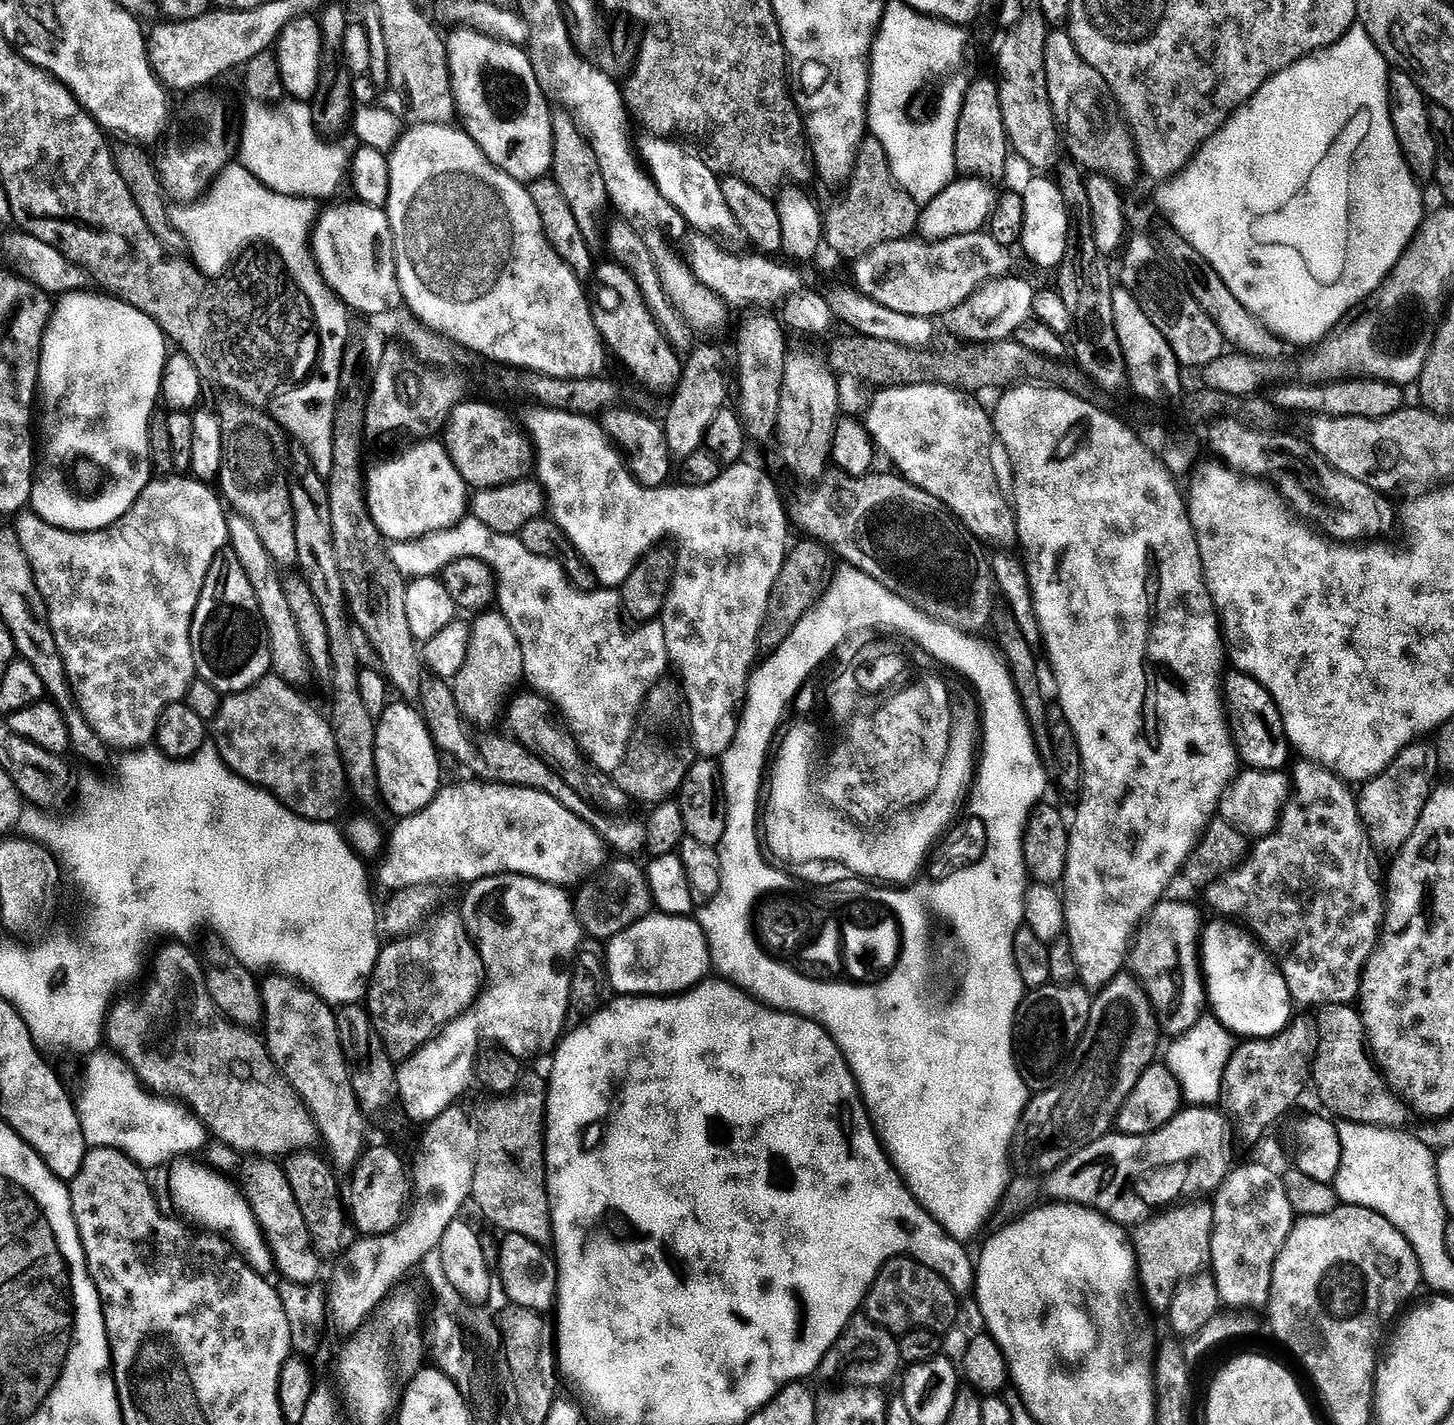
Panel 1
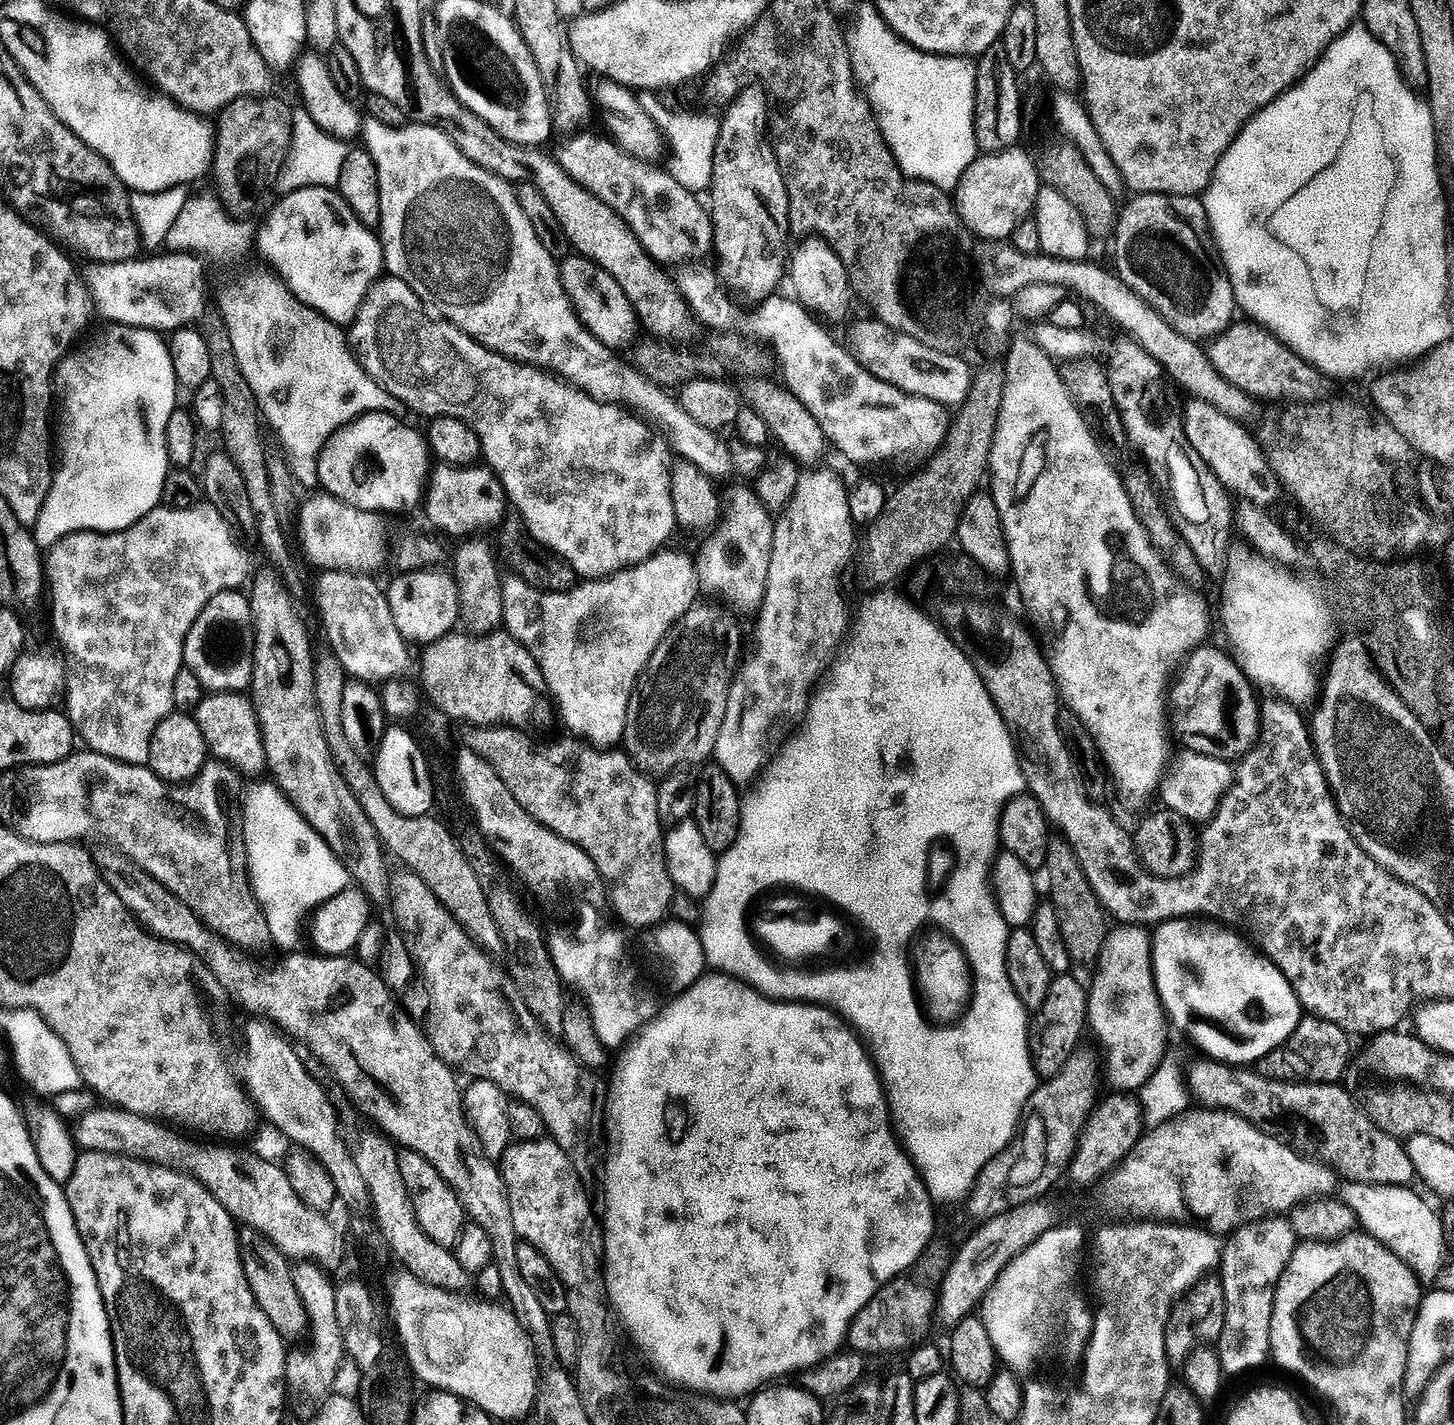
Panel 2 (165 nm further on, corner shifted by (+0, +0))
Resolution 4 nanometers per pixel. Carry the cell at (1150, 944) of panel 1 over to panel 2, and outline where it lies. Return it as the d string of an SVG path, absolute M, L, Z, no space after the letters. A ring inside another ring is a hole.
M1116 926L1109 931L1100 951L1100 959L1095 961L1096 977L1087 991L1088 1020L1087 1027L1096 1035L1106 1061L1106 1080L1113 1084L1120 1094L1139 1093L1159 1073L1168 1052L1168 1028L1170 1020L1166 1009L1160 1002L1160 994L1156 990L1156 972L1152 968L1153 937L1147 927Z

